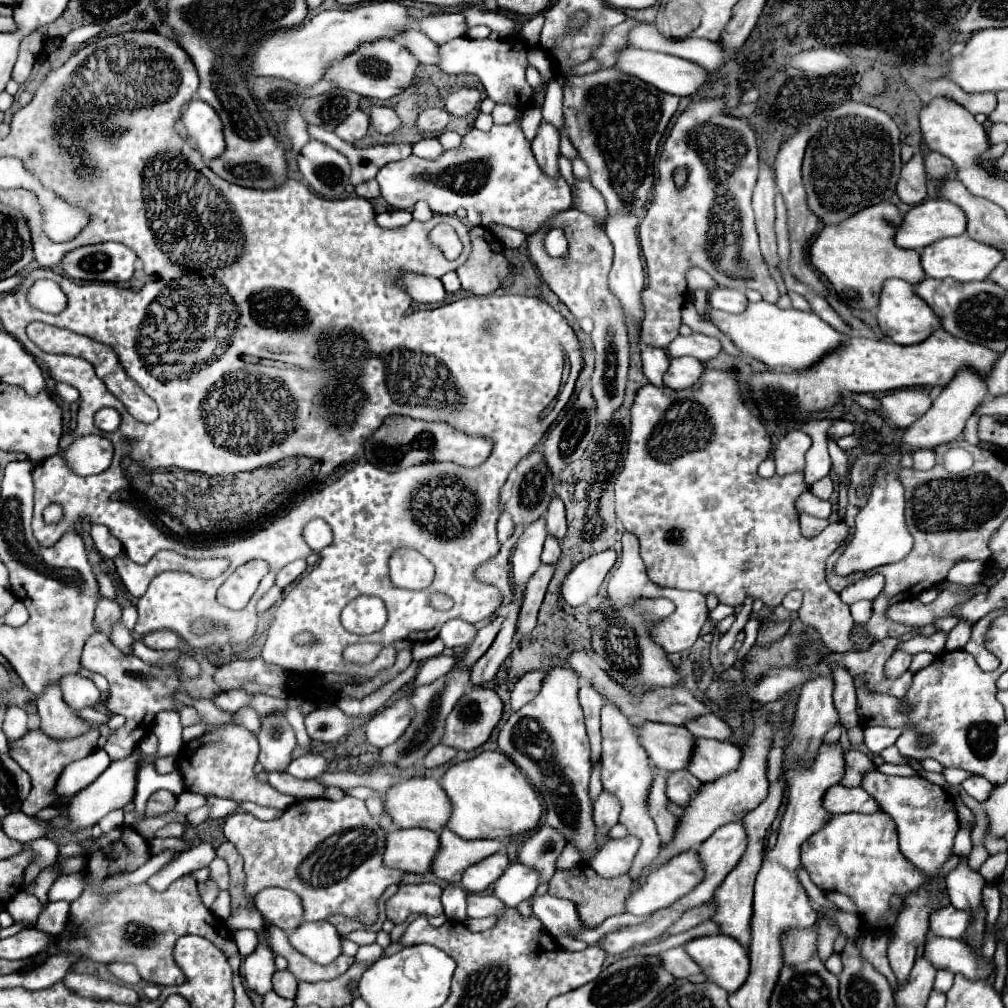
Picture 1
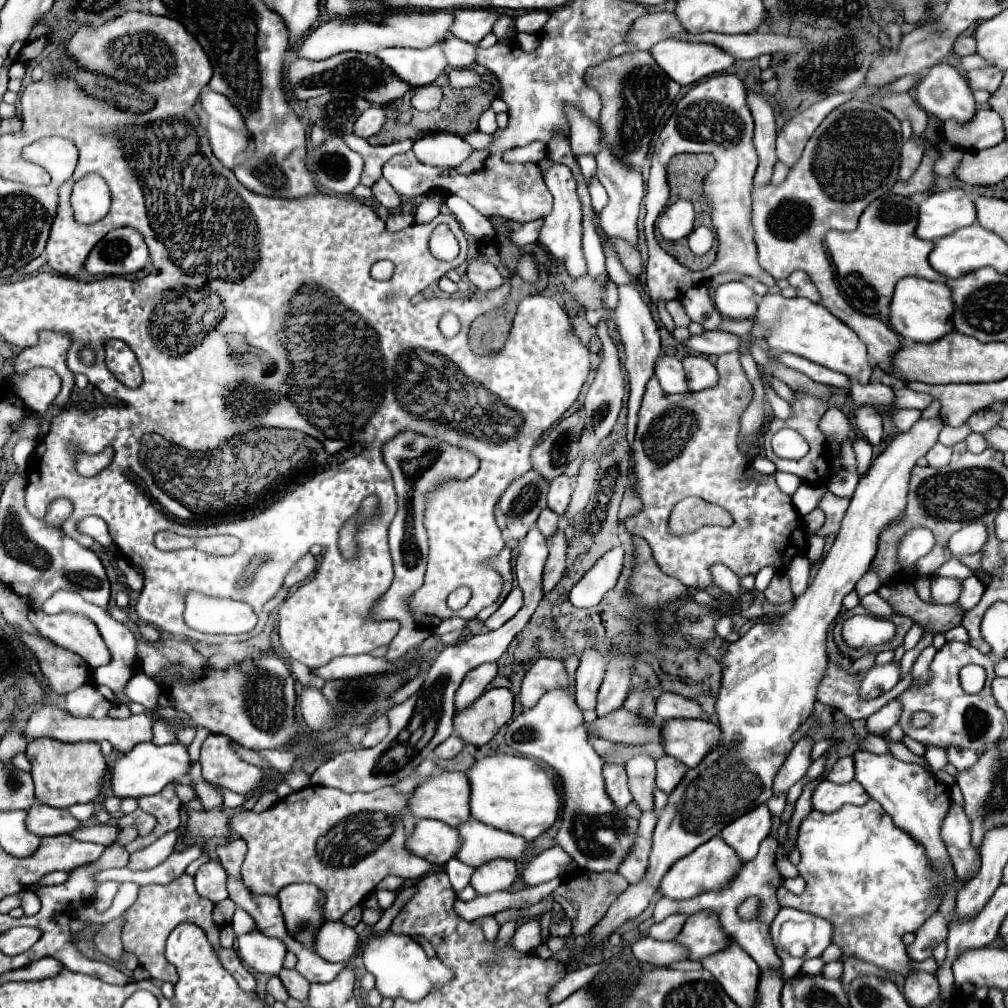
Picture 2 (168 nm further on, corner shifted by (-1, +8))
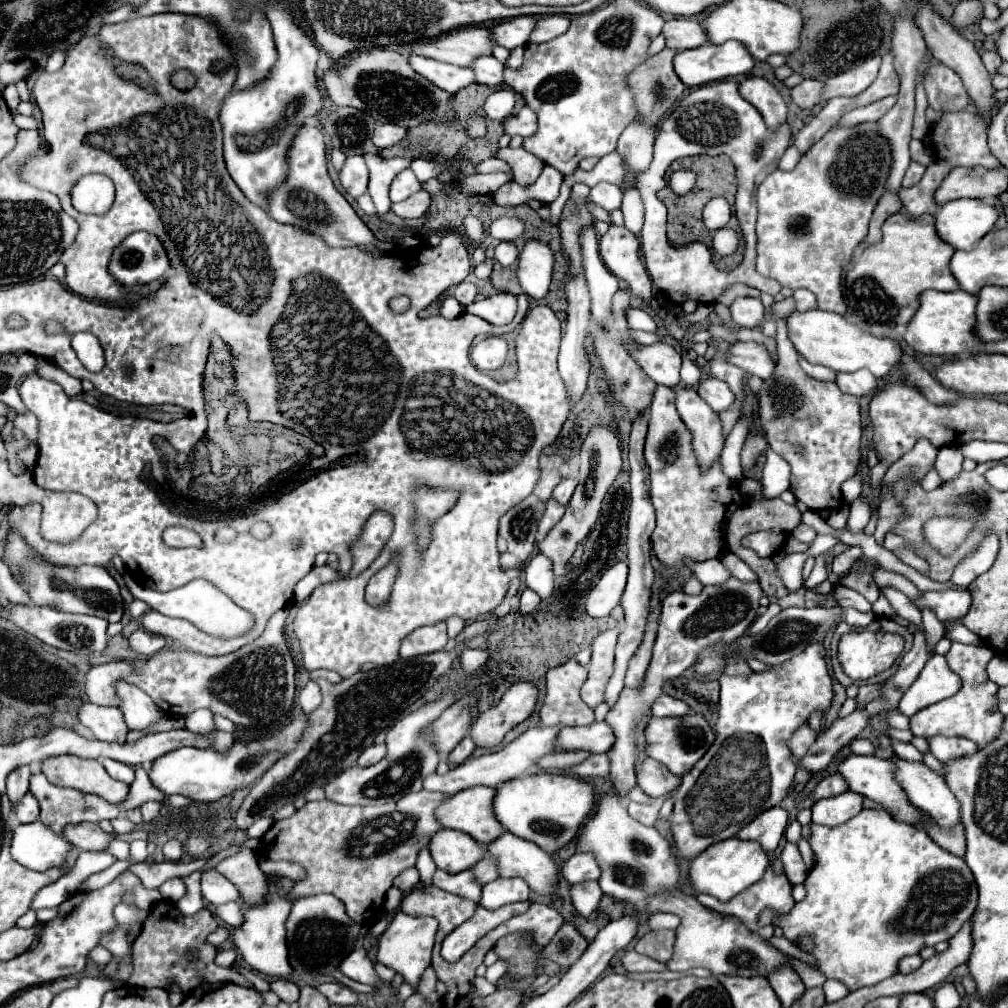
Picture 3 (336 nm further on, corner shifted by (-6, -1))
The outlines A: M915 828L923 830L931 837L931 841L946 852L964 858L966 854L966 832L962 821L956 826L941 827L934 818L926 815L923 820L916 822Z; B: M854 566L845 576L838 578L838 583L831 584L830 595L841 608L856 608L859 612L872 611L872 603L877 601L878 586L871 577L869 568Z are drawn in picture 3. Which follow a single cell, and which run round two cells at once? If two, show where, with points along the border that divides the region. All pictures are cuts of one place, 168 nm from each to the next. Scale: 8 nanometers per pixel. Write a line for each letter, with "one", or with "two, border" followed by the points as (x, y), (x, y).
A: one
B: two, border (838, 584), (858, 591), (871, 603)

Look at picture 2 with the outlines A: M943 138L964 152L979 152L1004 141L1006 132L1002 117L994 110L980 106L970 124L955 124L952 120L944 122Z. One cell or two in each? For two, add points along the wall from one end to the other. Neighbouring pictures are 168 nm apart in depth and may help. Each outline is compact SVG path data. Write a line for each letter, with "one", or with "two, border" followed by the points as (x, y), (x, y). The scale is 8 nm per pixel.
A: one

